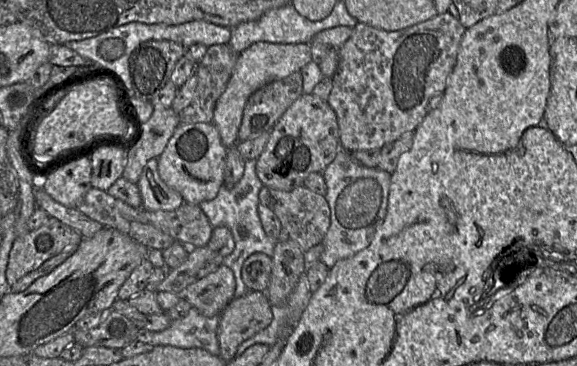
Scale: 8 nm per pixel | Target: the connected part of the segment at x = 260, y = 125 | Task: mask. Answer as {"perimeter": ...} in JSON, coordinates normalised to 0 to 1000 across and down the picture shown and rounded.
{"perimeter":[[[520,194],[445,246],[425,287],[411,369],[412,388],[425,388],[470,358],[497,298],[525,257]]]}

